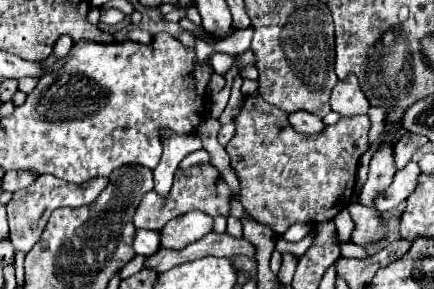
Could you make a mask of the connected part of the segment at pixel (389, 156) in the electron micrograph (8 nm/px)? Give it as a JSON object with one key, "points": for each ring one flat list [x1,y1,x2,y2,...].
{"points":[[381,142,379,150,373,154,369,164,369,176,361,190,361,204,373,206,373,198,381,194,393,180,395,164,393,164,393,146,387,142]]}

